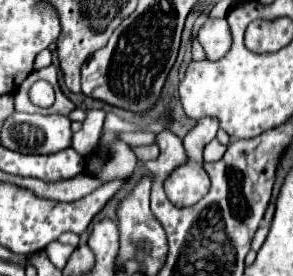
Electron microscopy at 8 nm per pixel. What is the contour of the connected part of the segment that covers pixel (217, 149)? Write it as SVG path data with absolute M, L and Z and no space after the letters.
M215 138L215 140L211 140L209 144L205 144L205 148L203 148L203 158L205 158L205 162L217 162L217 160L223 158L225 150L227 150L227 146L223 146L223 144Z

